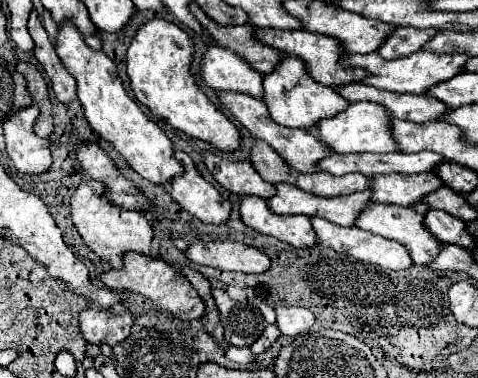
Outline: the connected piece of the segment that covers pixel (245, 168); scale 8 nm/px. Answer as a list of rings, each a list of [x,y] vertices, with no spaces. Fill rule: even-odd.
[[[209,151],[203,153],[205,167],[209,169],[211,175],[215,175],[215,181],[237,195],[257,195],[263,199],[273,197],[275,189],[271,183],[263,181],[261,175],[253,169],[251,161],[237,161],[237,159],[227,159],[221,155],[213,155]]]

